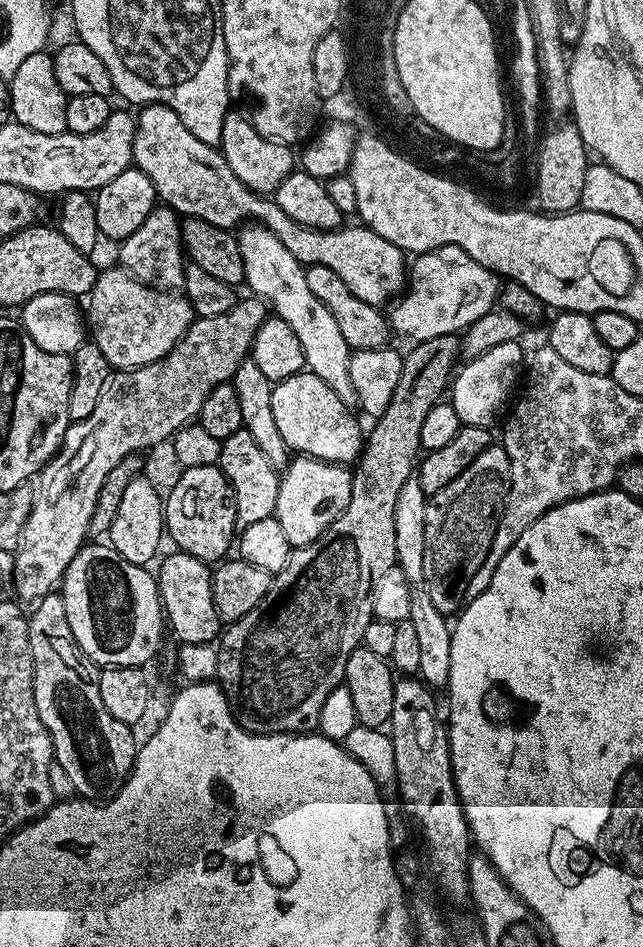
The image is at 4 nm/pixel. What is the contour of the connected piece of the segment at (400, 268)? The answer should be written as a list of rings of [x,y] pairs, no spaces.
[[[146,104],[135,113],[135,117],[132,163],[146,174],[146,178],[150,178],[150,182],[154,182],[161,205],[173,208],[181,217],[193,216],[202,222],[210,222],[210,226],[229,230],[245,222],[259,222],[282,241],[282,246],[286,246],[300,264],[317,264],[334,270],[334,274],[346,282],[350,294],[362,298],[362,302],[367,304],[387,305],[404,291],[406,254],[394,246],[394,242],[386,242],[382,234],[374,234],[374,230],[363,226],[341,226],[334,230],[302,226],[302,222],[294,222],[294,218],[278,210],[275,199],[265,198],[238,182],[238,174],[226,166],[226,158],[219,147],[194,138],[170,106]]]

